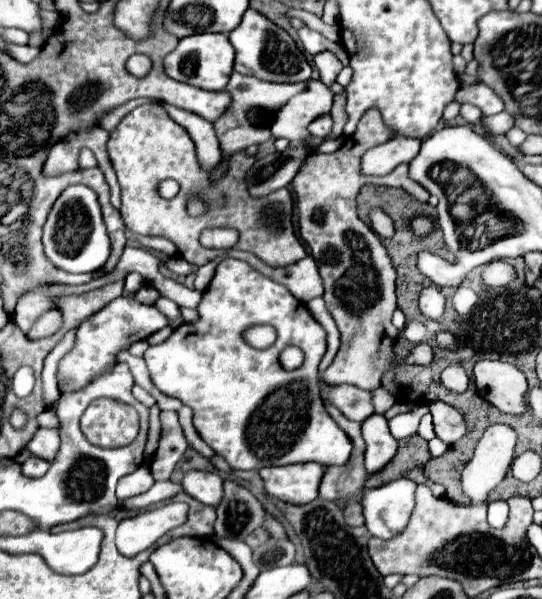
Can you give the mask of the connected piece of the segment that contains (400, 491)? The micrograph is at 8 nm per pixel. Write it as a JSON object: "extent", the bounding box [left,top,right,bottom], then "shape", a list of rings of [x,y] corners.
{"extent":[360,478,414,540],"shape":[[[396,478],[384,486],[364,490],[360,504],[372,536],[388,540],[404,530],[414,508],[414,488],[412,480]]]}

